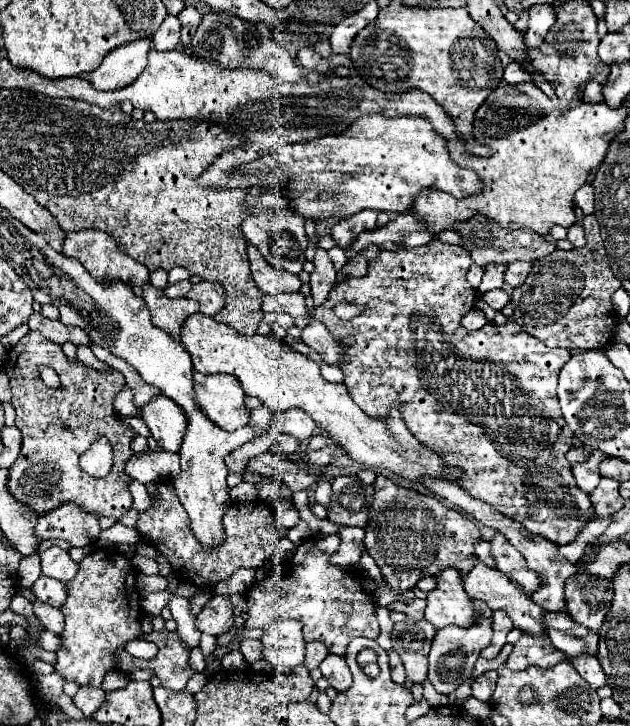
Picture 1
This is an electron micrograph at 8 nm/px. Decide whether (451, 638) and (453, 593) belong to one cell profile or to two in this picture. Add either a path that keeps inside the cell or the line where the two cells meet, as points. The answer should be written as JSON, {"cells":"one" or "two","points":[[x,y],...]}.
{"cells":"two","points":[[436,630],[448,628],[449,625],[456,625],[458,628],[471,628],[472,626],[474,626],[474,624],[477,624],[478,614]]}

